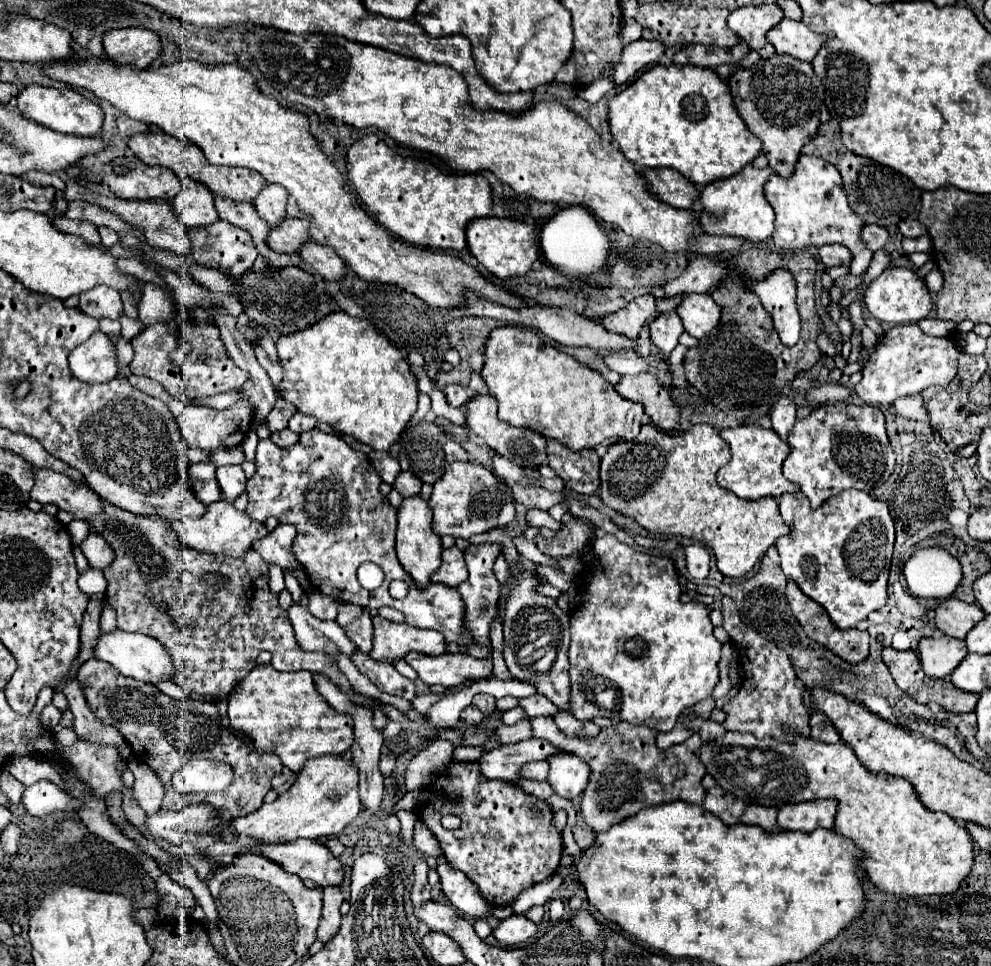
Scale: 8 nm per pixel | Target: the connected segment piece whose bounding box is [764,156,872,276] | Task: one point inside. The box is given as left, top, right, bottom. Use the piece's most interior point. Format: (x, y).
(811, 207)

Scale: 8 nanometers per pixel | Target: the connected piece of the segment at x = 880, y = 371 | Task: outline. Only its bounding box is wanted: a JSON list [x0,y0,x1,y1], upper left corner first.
[856,324,960,406]

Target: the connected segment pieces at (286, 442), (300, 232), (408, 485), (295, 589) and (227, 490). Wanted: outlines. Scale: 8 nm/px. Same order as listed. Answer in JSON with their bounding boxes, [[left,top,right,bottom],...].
[[270,428,298,448],[268,218,310,254],[394,472,422,498],[285,573,304,603],[218,466,246,502]]

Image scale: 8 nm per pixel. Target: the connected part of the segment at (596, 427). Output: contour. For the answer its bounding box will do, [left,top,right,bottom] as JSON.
[482,326,644,452]

